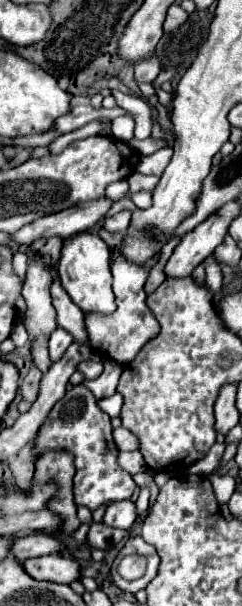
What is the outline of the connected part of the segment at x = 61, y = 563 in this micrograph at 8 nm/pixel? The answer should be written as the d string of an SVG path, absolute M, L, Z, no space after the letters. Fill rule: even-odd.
M44 555L22 561L24 571L34 579L46 579L54 583L72 583L80 579L80 565L70 557Z

